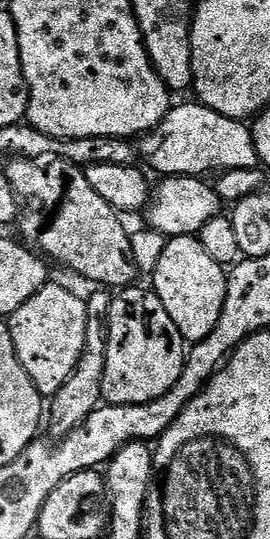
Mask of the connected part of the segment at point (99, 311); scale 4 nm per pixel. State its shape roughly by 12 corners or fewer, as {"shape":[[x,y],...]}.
{"shape":[[112,293],[87,300],[87,342],[69,382],[49,400],[62,438],[100,407]]}

